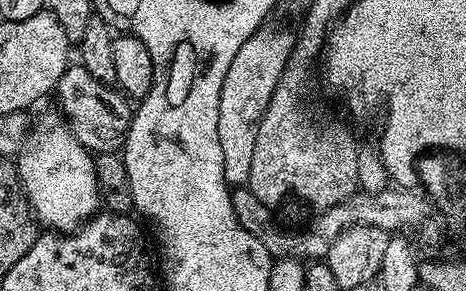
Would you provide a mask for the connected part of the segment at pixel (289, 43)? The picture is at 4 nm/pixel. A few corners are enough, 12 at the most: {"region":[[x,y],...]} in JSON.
{"region":[[264,26],[221,86],[217,138],[228,185],[246,185],[257,126],[295,48]]}

